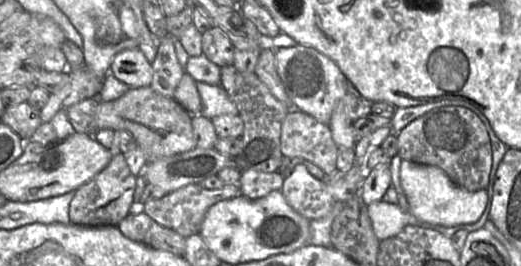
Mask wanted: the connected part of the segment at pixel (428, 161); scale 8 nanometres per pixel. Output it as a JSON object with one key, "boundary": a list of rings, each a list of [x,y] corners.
{"boundary":[[[460,98],[435,100],[437,107],[416,118],[397,134],[402,160],[441,168],[461,188],[474,192],[486,189],[492,166],[489,121],[474,105]]]}

